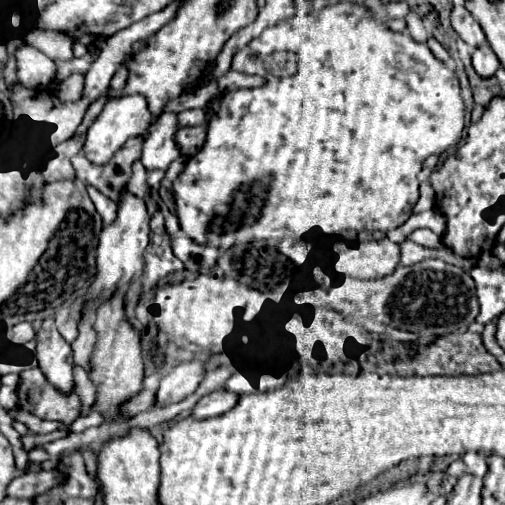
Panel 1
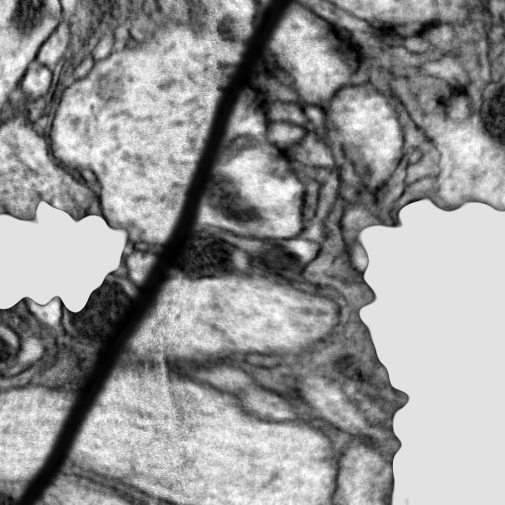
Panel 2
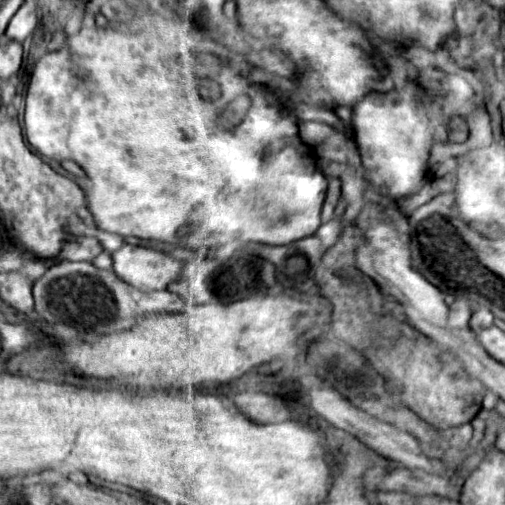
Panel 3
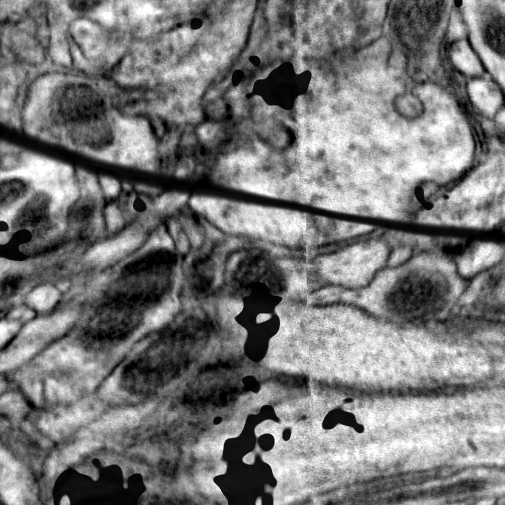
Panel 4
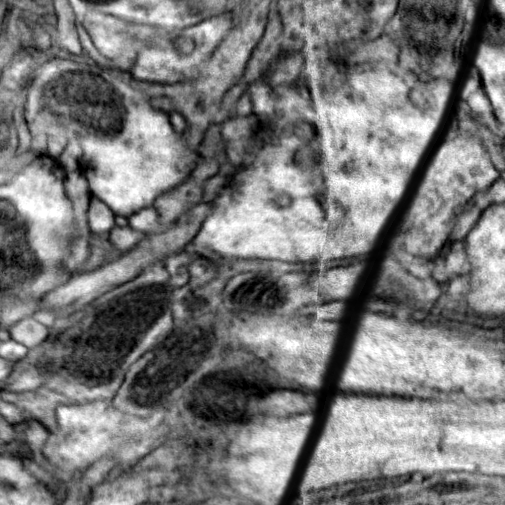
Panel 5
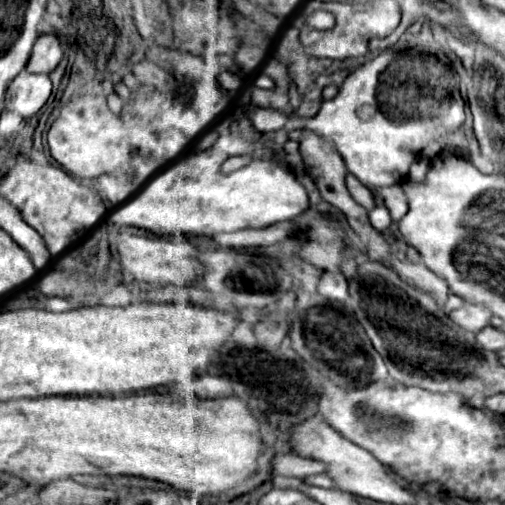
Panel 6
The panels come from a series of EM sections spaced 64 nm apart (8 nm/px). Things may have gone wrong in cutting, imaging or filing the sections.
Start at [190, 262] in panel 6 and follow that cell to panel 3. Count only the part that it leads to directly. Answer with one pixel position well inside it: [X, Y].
[147, 270]

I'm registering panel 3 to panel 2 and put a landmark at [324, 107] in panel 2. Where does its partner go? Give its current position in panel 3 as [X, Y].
[354, 109]

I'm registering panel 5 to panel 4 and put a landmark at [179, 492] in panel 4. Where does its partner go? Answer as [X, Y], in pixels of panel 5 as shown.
[196, 493]

